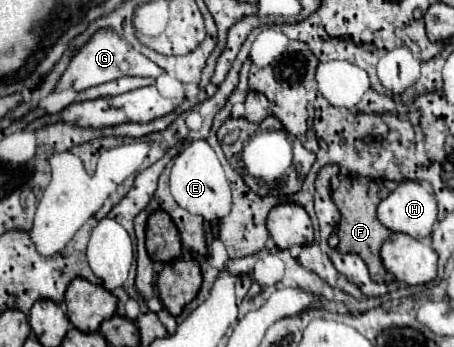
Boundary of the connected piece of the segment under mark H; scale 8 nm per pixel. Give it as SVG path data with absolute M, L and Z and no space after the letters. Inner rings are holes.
M401 181L399 187L379 203L379 221L389 231L427 239L437 221L437 201L417 181Z

